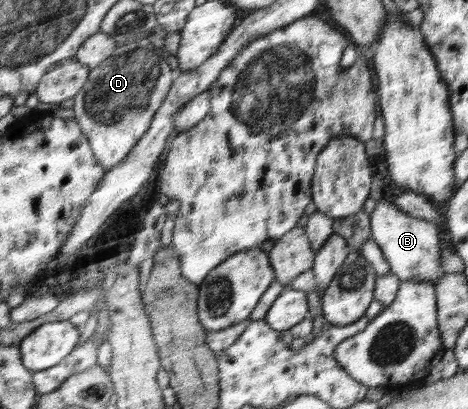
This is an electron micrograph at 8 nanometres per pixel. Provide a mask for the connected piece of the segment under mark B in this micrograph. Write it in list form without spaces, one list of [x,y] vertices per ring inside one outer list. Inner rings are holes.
[[[381,199],[376,202],[374,212],[370,214],[370,238],[384,251],[386,262],[390,264],[390,273],[398,276],[401,282],[436,283],[446,273],[440,265],[441,242],[434,221],[418,220],[412,215],[402,213],[394,202]]]

